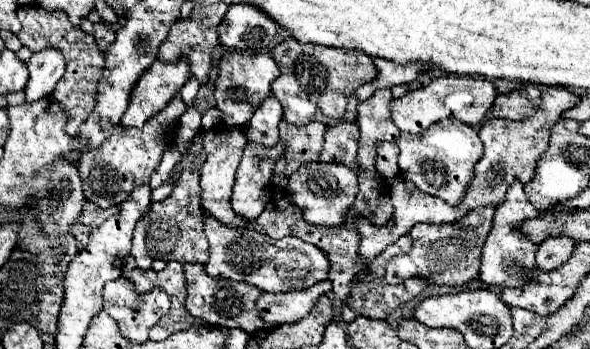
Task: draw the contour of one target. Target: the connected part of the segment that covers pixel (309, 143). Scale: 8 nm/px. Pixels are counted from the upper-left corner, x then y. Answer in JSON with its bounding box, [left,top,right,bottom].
[274,121,326,187]

